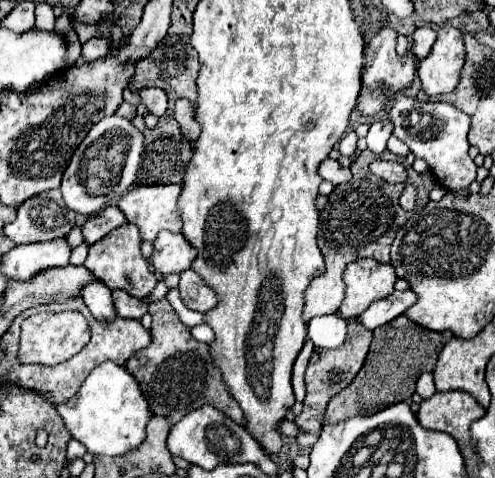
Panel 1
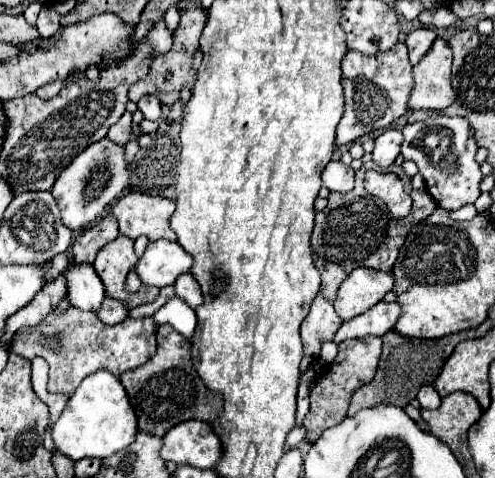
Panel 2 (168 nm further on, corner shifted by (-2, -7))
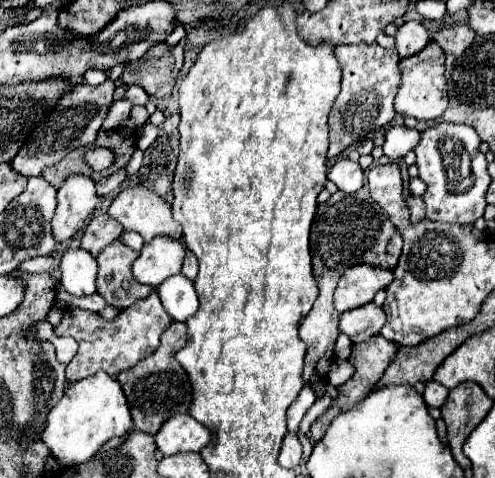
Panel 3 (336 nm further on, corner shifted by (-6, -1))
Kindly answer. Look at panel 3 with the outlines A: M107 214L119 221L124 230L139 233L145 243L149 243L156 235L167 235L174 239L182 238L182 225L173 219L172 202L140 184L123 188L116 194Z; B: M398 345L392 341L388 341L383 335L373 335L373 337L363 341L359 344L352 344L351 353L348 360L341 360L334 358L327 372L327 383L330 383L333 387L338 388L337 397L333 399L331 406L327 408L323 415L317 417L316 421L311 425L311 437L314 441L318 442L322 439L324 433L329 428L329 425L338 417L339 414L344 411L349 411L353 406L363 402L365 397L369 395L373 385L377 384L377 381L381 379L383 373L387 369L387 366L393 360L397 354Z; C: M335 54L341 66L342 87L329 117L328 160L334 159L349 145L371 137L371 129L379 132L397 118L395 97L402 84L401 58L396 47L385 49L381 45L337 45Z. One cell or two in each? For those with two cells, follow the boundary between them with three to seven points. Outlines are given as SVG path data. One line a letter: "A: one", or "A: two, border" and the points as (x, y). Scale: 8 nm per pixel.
A: one
B: two, border (348, 359), (354, 370), (352, 375), (337, 387)
C: one

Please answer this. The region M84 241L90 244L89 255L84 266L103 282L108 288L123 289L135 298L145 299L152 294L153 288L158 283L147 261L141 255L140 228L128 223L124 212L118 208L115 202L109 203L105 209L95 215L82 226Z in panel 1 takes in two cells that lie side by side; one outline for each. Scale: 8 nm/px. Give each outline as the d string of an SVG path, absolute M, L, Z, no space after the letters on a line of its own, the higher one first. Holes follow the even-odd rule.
M115 202L109 203L105 209L95 215L82 226L84 241L92 245L107 236L109 232L128 223L124 212L118 208Z
M125 223L123 226L109 232L97 243L90 245L89 255L84 262L84 266L108 288L123 289L135 298L145 299L152 294L158 280L153 275L153 269L150 268L147 261L143 259L143 255L141 255L141 244L143 242L140 228L135 224Z

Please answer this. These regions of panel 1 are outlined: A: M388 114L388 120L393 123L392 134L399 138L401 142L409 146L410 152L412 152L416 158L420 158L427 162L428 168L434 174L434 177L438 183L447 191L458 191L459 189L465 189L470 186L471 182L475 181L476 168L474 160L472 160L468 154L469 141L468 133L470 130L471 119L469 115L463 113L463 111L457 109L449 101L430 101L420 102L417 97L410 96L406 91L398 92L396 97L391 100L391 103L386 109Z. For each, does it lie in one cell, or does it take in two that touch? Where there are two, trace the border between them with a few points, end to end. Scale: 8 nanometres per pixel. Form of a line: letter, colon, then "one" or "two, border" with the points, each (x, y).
A: one

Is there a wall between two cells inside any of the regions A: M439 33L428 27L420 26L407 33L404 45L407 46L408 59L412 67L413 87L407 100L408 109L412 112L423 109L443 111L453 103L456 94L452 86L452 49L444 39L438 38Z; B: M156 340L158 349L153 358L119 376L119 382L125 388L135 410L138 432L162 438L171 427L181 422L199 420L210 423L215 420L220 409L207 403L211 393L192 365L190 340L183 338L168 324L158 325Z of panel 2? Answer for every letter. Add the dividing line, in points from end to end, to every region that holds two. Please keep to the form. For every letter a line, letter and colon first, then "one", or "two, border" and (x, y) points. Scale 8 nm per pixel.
A: two, border (437, 38), (425, 52), (413, 65)
B: one

